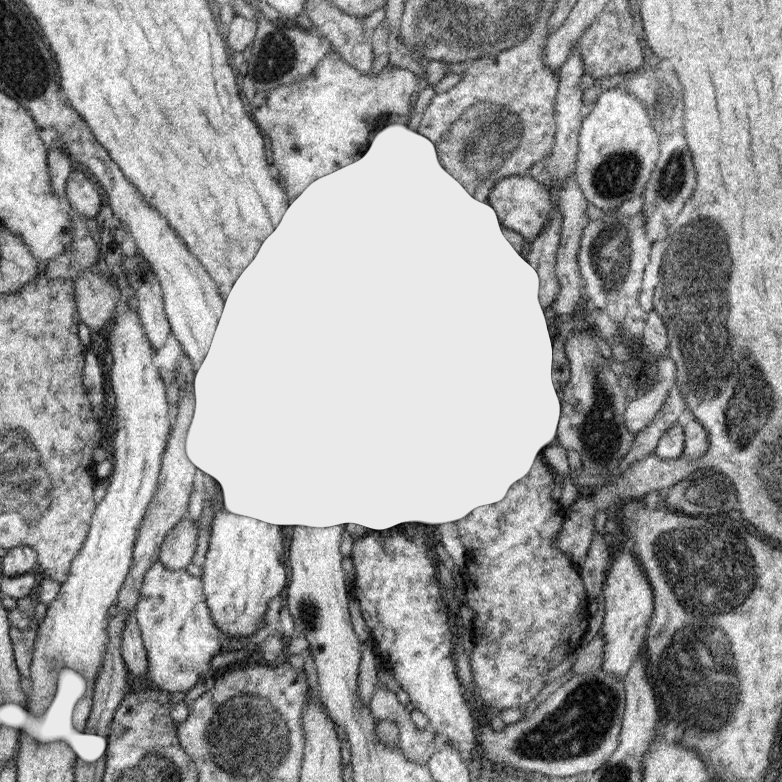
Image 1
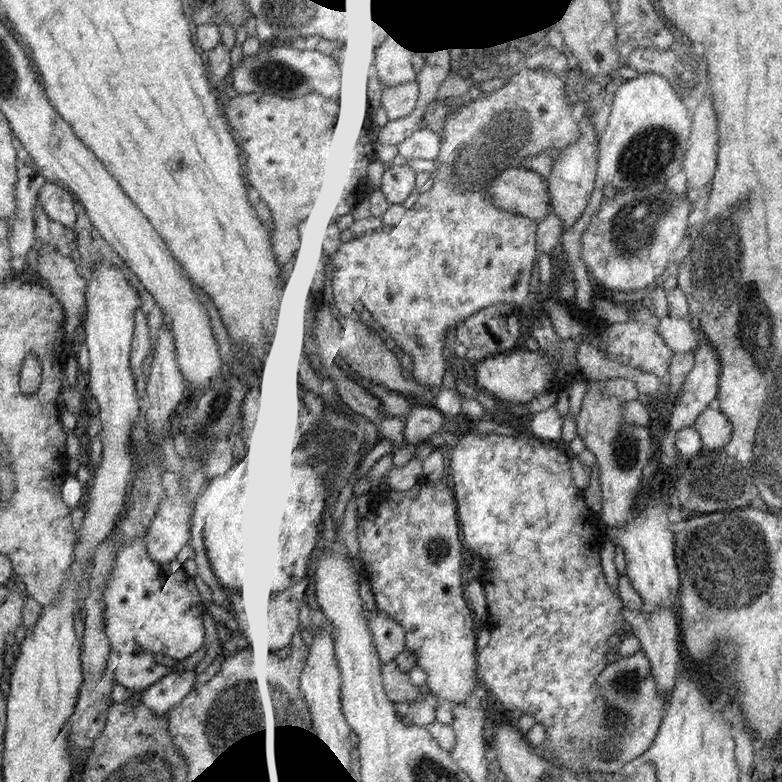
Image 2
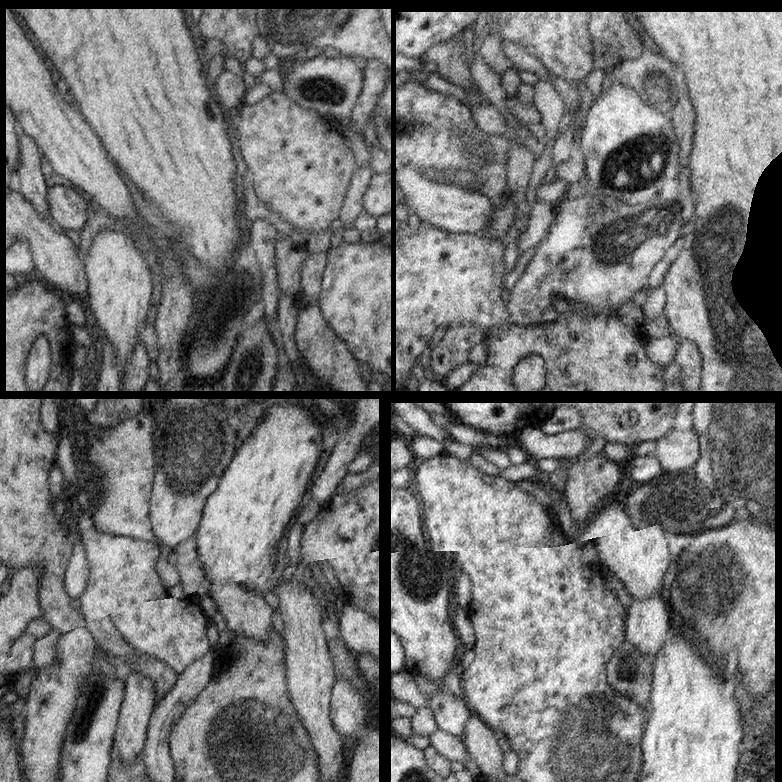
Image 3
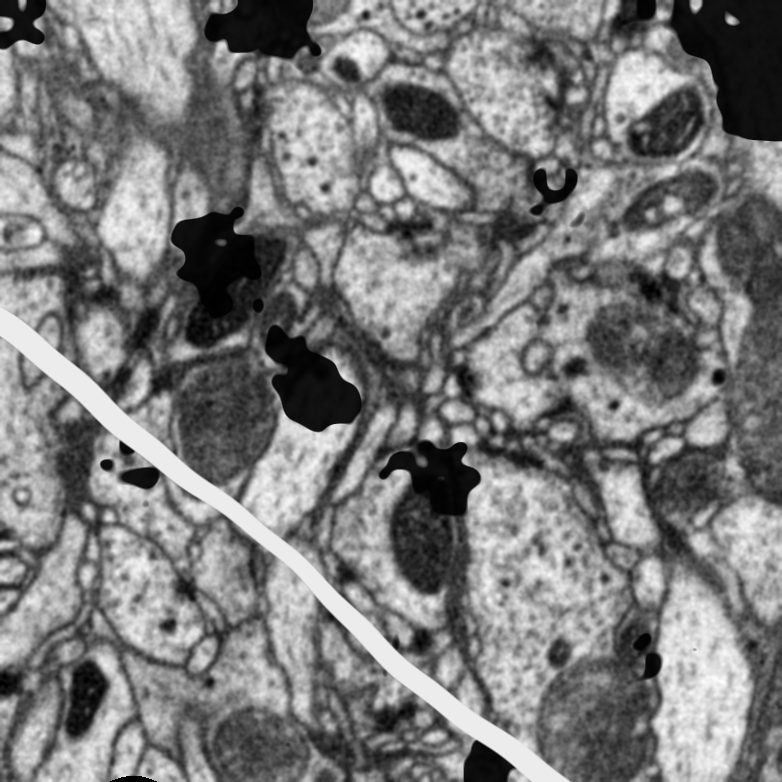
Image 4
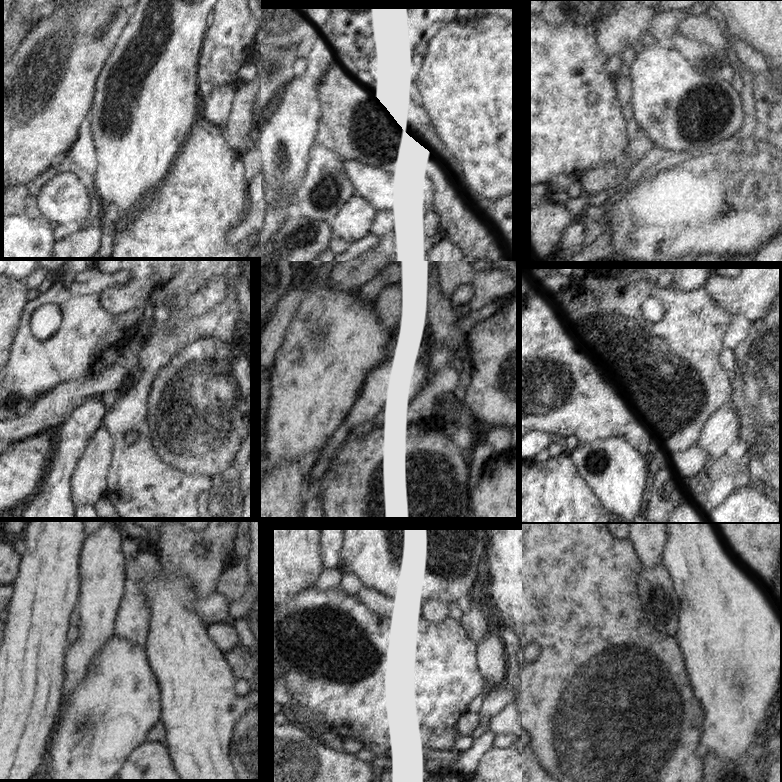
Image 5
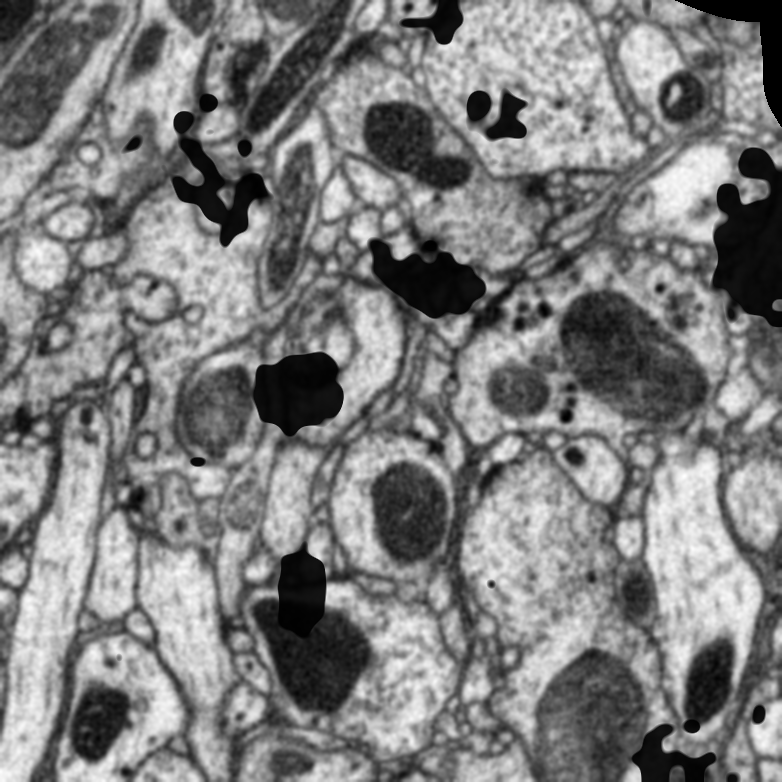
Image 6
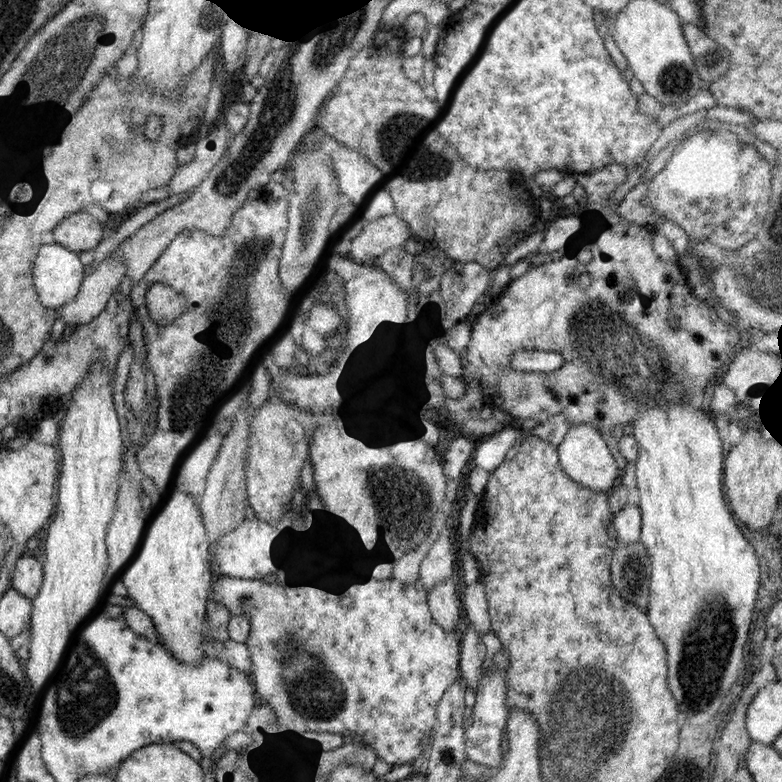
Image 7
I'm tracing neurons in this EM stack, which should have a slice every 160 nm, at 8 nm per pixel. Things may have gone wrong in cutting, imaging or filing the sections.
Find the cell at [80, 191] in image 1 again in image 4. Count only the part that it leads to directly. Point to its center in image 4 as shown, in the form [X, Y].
[73, 181]

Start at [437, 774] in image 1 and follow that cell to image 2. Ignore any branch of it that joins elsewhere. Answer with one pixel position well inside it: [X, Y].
[469, 753]

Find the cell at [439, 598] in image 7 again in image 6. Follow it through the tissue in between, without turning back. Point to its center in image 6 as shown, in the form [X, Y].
[452, 624]

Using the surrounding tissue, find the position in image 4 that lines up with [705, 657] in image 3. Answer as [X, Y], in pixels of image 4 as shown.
[708, 639]

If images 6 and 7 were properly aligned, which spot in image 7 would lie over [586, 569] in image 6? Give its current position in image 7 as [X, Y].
[582, 566]

